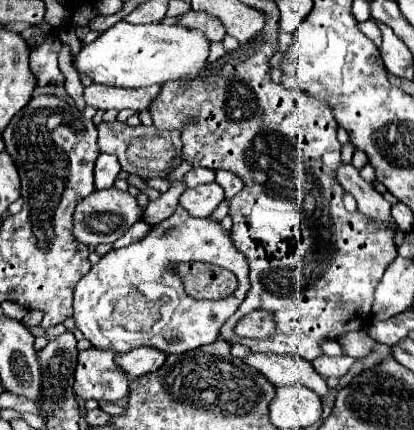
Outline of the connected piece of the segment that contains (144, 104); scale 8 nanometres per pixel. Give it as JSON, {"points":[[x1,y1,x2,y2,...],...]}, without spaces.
{"points":[[89,85,85,87,85,103,95,107,95,109,131,109,135,113,147,111,151,101,159,95,161,85,151,85,149,89,117,89,117,87,107,87,107,85]]}

